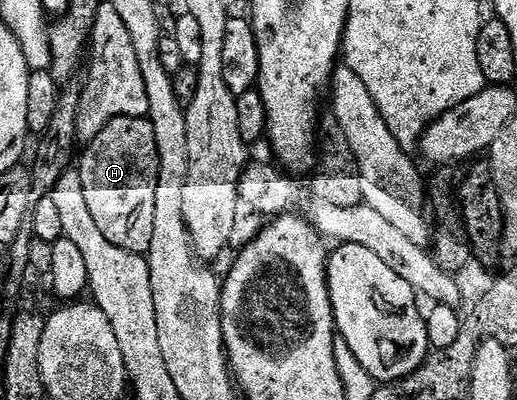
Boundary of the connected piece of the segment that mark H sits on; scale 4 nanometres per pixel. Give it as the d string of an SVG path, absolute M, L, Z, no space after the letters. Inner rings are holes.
M121 116L112 122L108 122L108 126L104 126L104 130L100 130L100 134L96 134L96 138L90 144L85 145L84 151L81 153L80 163L76 170L80 174L80 182L84 182L84 202L88 202L88 210L92 210L92 218L96 221L96 226L100 226L100 234L104 234L104 238L108 238L108 242L112 242L112 246L120 246L120 250L128 250L129 252L137 252L139 254L149 253L152 246L152 221L156 214L156 182L158 181L158 151L156 150L156 134L152 130L149 119L141 116Z

